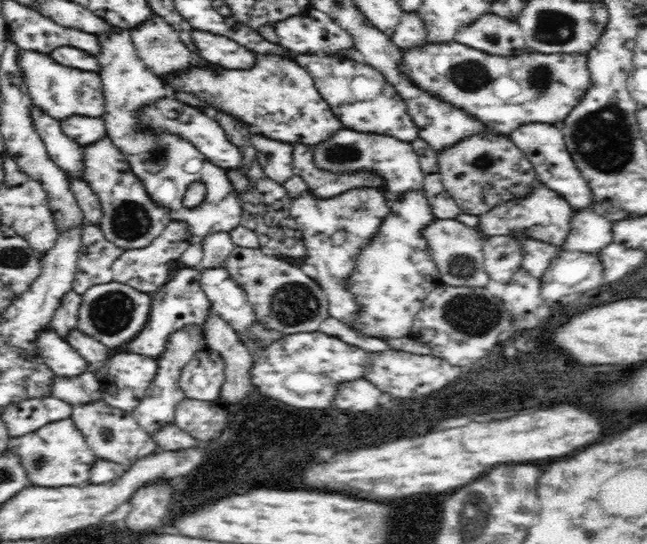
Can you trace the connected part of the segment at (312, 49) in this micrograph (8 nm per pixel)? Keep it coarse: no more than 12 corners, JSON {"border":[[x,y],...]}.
{"border":[[309,6],[273,23],[292,54],[338,54],[351,34]]}

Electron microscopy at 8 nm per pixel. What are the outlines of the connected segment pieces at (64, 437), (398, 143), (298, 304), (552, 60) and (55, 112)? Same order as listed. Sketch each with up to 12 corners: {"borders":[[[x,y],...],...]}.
{"borders":[[[71,418],[7,448],[30,484],[90,484],[97,458]],[[344,128],[314,145],[334,173],[376,171],[389,201],[423,188],[418,153],[398,138]],[[235,246],[225,267],[259,322],[284,335],[329,317],[298,265]],[[401,49],[418,89],[496,132],[562,122],[586,54]],[[20,49],[34,107],[60,121],[105,113],[97,73]]]}

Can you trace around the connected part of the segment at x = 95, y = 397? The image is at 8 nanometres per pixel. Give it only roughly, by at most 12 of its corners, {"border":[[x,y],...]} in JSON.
{"border":[[88,370],[57,376],[52,396],[68,404],[103,400],[100,383]]}

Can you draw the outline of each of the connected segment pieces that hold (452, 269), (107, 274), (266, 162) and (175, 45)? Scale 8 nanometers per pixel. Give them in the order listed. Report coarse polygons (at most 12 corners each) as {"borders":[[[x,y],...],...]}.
{"borders":[[[456,219],[422,230],[448,286],[484,288],[483,238]],[[85,222],[73,291],[114,281],[123,252]],[[254,135],[256,158],[274,182],[295,174],[293,146]],[[156,13],[129,31],[157,78],[194,66],[192,51]]]}

